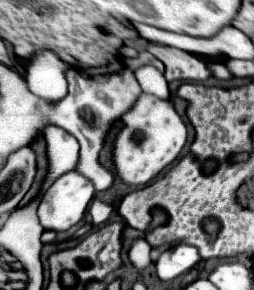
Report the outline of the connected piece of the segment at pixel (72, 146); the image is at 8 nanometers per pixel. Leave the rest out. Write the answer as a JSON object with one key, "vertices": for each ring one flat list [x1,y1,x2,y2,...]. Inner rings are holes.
{"vertices":[[47,127,45,129,45,141,47,141,47,157,49,157,49,173,47,173,47,179,45,179,45,185,43,187,49,187,49,183,57,177,57,175,63,175,65,171,71,171,75,169,75,163,77,163,77,153,79,153,79,143,73,135,69,135,67,131,59,129,59,127]]}

